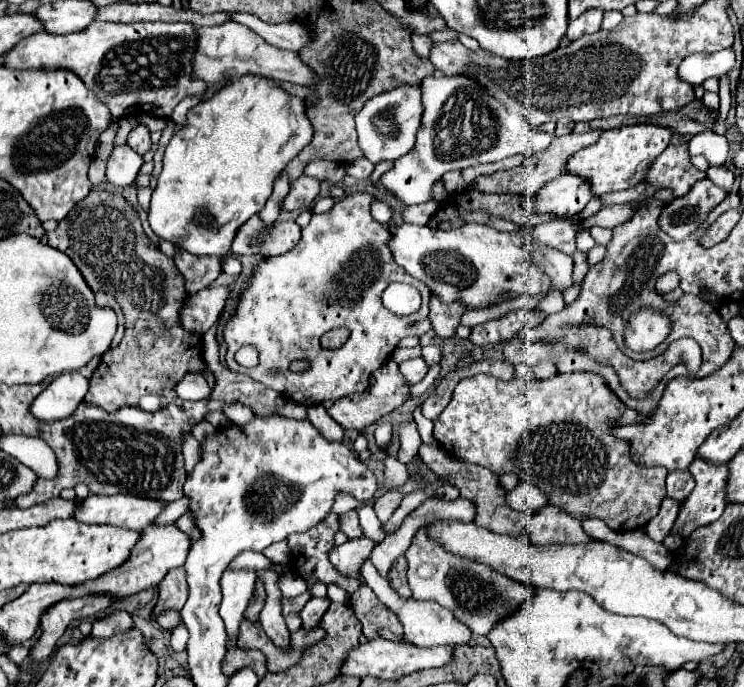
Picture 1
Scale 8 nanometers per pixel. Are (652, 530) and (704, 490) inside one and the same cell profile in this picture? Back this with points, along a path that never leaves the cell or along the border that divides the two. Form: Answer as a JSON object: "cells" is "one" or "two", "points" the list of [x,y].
{"cells":"two","points":[[671,534],[671,529],[673,528],[675,521],[677,520],[678,514],[680,513],[682,502]]}

